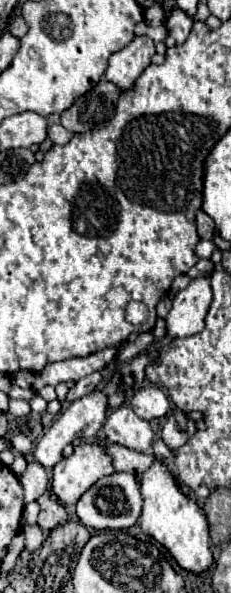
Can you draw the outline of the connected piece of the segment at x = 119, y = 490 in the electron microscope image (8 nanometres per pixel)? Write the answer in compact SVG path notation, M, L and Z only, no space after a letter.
M114 472L110 476L100 478L76 504L76 514L80 522L88 528L96 530L126 530L134 526L140 518L142 496L136 482L136 476L130 472Z

